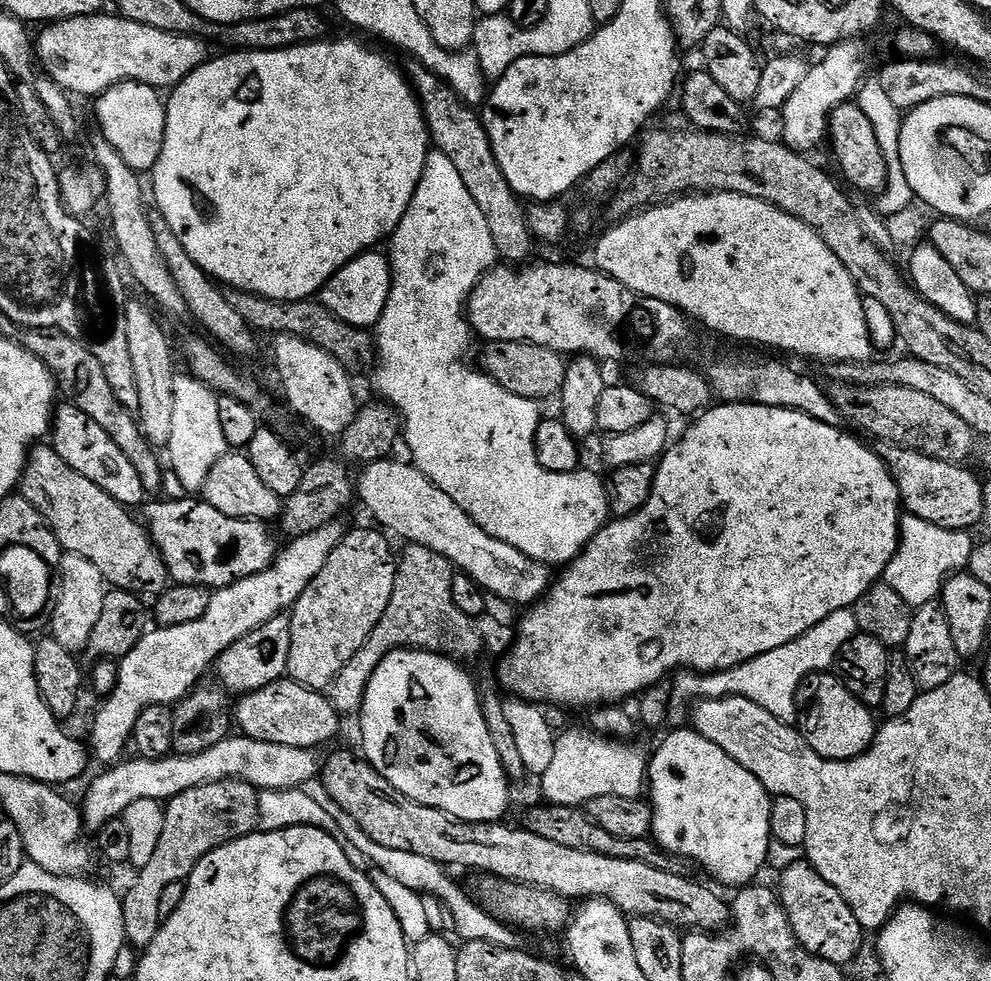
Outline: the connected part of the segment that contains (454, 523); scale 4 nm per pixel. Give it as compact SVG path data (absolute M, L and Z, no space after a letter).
M389 458L369 464L363 469L364 473L358 476L358 500L368 507L369 514L377 520L375 523L381 529L387 530L393 537L394 535L401 536L408 544L421 544L442 554L442 558L446 558L459 571L474 578L474 582L485 592L498 594L498 598L506 598L511 604L531 606L549 591L549 565L540 564L537 560L532 560L526 554L522 554L522 550L486 534L486 530L482 530L482 526L478 526L478 522L474 522L474 518L470 518L470 514L466 514L466 510L462 510L462 506L458 506L458 502L454 502L450 494L438 490L438 486L434 486L430 478L422 475L415 464L411 462L403 464L402 461L396 459Z

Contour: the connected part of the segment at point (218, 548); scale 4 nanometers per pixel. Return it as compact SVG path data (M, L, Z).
M203 498L184 499L188 500L156 500L142 508L143 523L175 583L225 588L266 570L275 560L278 543L265 521L230 518L230 514L214 510Z

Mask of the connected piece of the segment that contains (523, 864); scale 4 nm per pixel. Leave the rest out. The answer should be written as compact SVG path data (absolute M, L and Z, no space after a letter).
M336 752L329 758L328 764L326 760L322 768L324 788L328 791L327 799L333 805L336 803L350 819L356 820L355 827L374 842L378 842L380 846L422 854L422 858L430 858L430 862L438 862L452 870L477 868L480 872L489 872L489 877L497 880L528 884L531 888L547 888L562 898L568 896L603 898L629 918L649 916L651 920L663 920L677 930L703 930L715 933L729 923L729 901L727 899L724 901L715 892L717 891L715 887L707 888L696 880L687 880L680 872L658 870L641 860L606 858L606 854L570 850L570 846L562 846L558 842L549 842L547 838L538 838L538 834L530 834L523 826L511 828L508 822L479 824L459 820L437 808L422 806L414 802L414 798L406 798L406 794L394 790L394 786L390 786L390 782L386 782L386 778L382 778L382 774L378 774L378 770L374 770L367 760L357 753L356 756L352 752Z

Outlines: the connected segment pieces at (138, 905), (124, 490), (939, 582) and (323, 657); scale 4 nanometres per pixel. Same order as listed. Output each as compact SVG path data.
M219 780L217 784L203 784L197 788L186 790L174 799L167 801L161 841L158 842L153 857L150 858L146 866L139 869L130 890L126 894L123 893L121 899L125 939L131 945L133 943L137 947L136 949L143 950L157 936L163 919L159 913L159 901L163 891L170 886L170 882L187 881L188 875L194 870L194 866L198 866L198 862L203 856L224 844L229 844L231 840L237 840L257 831L259 797L260 792L242 780Z
M67 402L61 403L55 409L50 429L50 443L53 450L82 478L90 478L94 486L102 486L110 498L124 505L129 510L136 510L145 503L146 493L142 486L142 478L134 470L133 464L126 459L126 454L118 450L118 445L112 441L110 434L90 418L78 406Z
M901 515L900 545L884 571L883 583L888 584L912 610L933 603L944 589L945 580L953 572L967 569L974 547L974 540L968 536L971 535L959 528L934 526L917 516Z
M356 528L353 532L351 529L334 554L326 558L318 578L306 586L302 598L290 610L287 679L307 688L327 690L334 678L342 674L342 666L362 650L366 638L378 626L378 618L386 614L390 594L394 594L398 564L388 545L389 537L372 528Z

